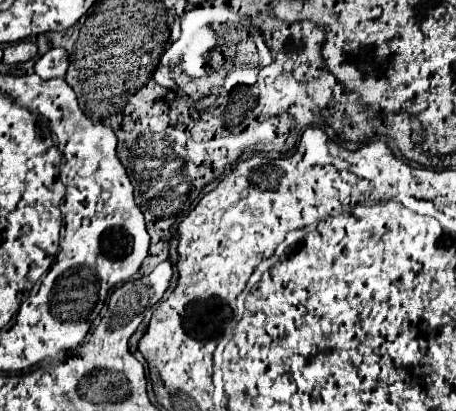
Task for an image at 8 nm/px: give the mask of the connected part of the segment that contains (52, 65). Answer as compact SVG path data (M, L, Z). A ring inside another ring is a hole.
M51 49L51 51L47 51L47 53L35 63L35 73L37 73L41 79L65 77L67 67L69 67L67 51L65 51L65 49Z

